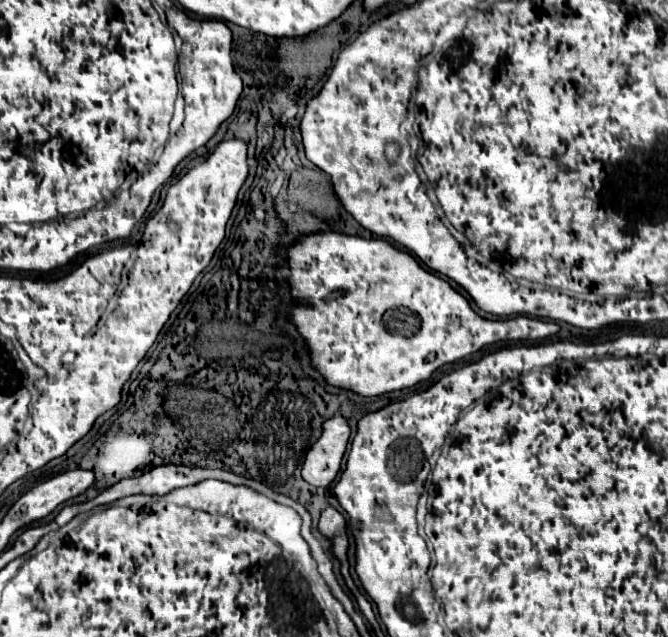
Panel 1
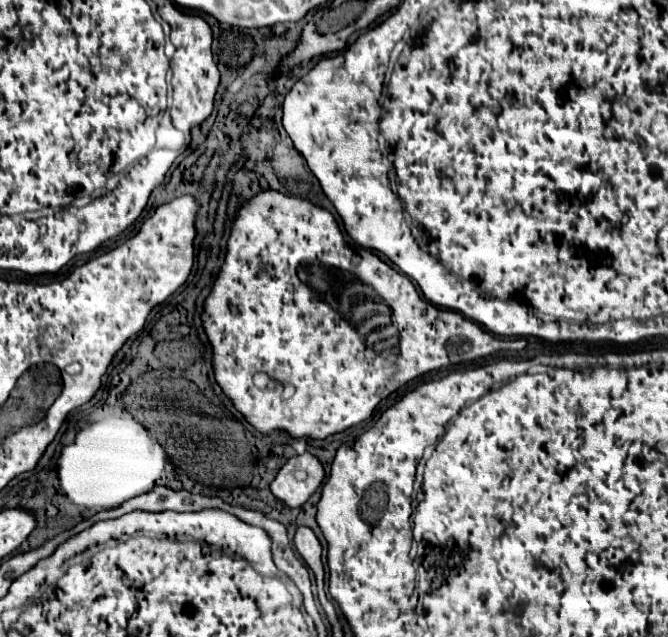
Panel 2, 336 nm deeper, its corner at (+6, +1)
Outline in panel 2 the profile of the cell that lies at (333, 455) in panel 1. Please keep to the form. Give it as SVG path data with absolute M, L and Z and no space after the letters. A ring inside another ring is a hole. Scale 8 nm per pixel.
M308 451L300 457L292 457L270 483L270 491L276 499L288 507L302 507L310 495L322 485L324 467Z

